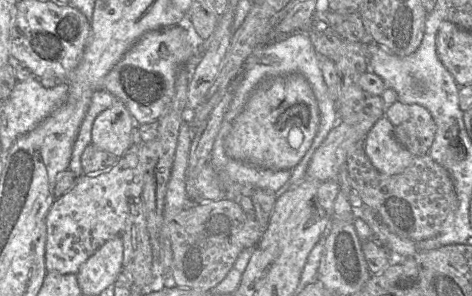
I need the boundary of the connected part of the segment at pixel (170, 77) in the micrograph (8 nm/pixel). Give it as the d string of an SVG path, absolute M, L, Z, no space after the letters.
M175 25L143 35L103 78L101 87L113 94L129 110L138 124L159 120L175 94L178 67L206 43L193 29Z

